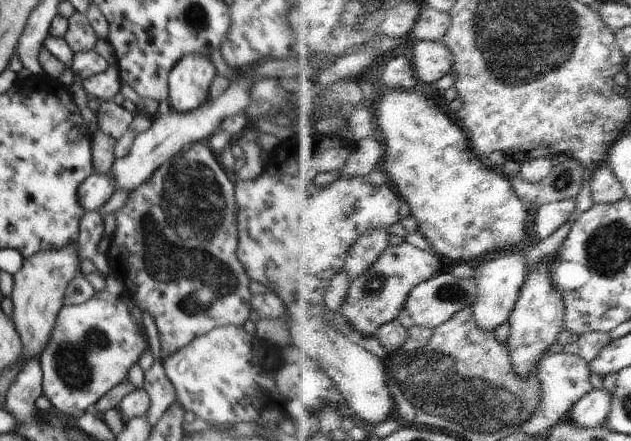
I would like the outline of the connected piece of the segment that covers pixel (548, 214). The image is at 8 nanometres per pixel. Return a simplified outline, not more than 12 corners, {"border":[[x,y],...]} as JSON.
{"border":[[576,198],[534,212],[532,232],[550,239],[576,214]]}

